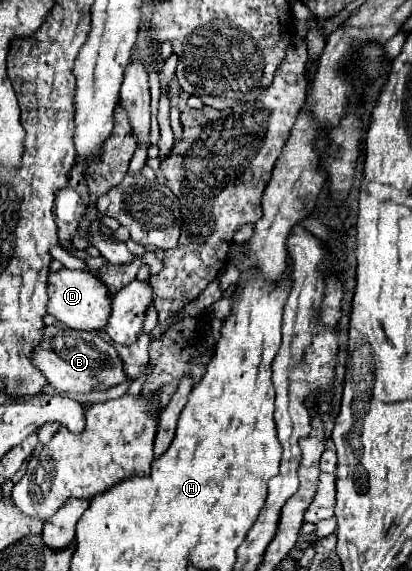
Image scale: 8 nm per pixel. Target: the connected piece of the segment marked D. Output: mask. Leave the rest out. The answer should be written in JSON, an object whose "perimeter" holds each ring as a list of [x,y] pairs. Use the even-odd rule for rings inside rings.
{"perimeter":[[[51,271],[47,279],[47,293],[49,293],[49,303],[47,303],[47,313],[53,315],[55,319],[63,321],[67,327],[81,329],[81,331],[99,331],[105,327],[109,311],[111,311],[111,299],[107,293],[107,287],[99,283],[99,279],[89,273],[89,271]]]}

